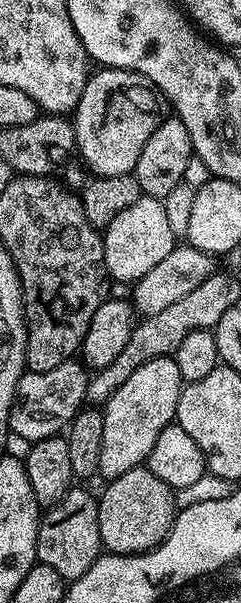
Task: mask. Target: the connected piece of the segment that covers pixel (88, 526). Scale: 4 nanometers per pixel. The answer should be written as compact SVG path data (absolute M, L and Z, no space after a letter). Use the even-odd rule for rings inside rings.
M72 487L57 504L50 506L42 514L37 531L38 564L53 567L64 582L76 581L101 555L103 540L99 526L99 502L96 494L90 493L87 487ZM83 488L83 489L79 489Z

